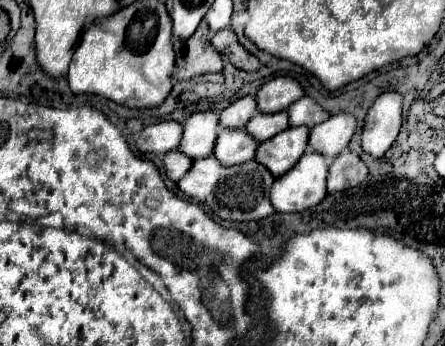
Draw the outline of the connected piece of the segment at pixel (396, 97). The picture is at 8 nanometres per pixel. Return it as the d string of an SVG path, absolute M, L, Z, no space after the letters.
M386 91L376 97L366 113L360 145L372 157L382 157L396 141L402 125L402 95Z

